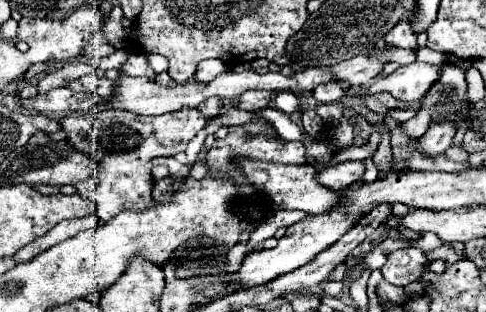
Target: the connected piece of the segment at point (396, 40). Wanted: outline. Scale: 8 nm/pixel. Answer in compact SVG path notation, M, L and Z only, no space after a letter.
M397 23L385 35L385 43L395 47L405 47L405 49L417 49L417 35L411 31L409 23Z

